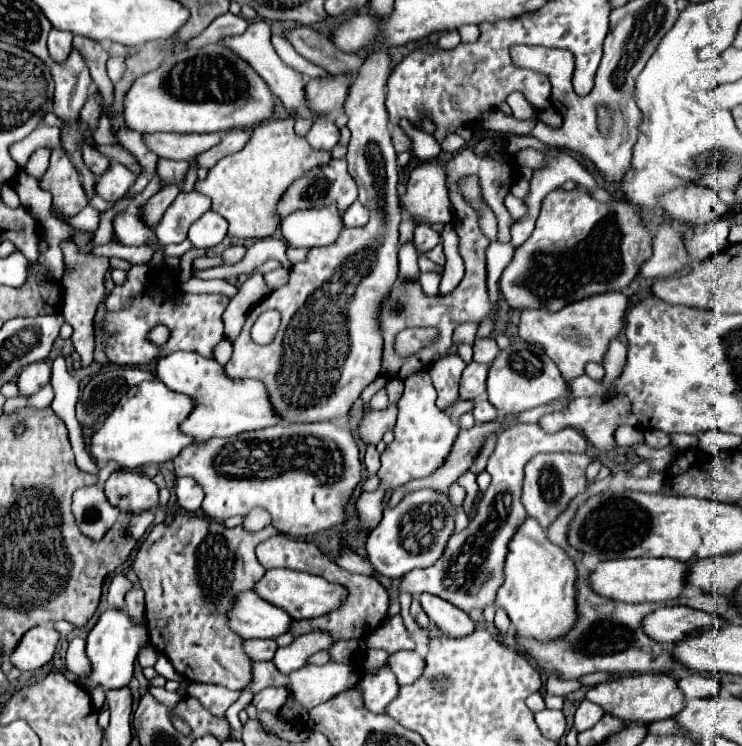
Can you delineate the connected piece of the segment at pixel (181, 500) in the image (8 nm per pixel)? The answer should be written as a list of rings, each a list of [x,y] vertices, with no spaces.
[[[177,478],[177,504],[187,512],[197,512],[203,502],[203,490],[191,478]]]

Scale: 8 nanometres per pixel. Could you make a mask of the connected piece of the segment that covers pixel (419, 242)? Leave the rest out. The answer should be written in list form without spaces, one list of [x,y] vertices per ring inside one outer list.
[[[415,228],[415,246],[419,252],[427,252],[439,244],[439,234],[433,228]]]

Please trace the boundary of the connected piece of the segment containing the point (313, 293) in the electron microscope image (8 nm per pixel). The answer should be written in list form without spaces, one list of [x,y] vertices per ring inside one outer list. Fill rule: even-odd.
[[[379,46],[369,50],[365,58],[363,70],[355,76],[349,96],[345,100],[345,114],[349,118],[347,128],[351,130],[351,142],[347,148],[347,164],[349,174],[359,186],[359,202],[371,212],[371,218],[361,228],[341,228],[339,238],[321,248],[311,248],[307,258],[291,268],[289,282],[277,290],[273,290],[265,300],[253,306],[247,314],[247,322],[243,332],[233,342],[233,356],[225,366],[229,376],[245,376],[255,378],[265,384],[269,394],[269,402],[283,424],[297,422],[323,422],[347,416],[353,402],[359,398],[365,386],[369,386],[381,370],[381,354],[383,354],[383,338],[377,328],[377,310],[379,300],[383,300],[391,284],[397,278],[397,248],[399,248],[399,224],[401,224],[401,206],[397,194],[397,164],[395,164],[395,148],[391,142],[389,116],[383,108],[385,84],[389,78],[389,54]],[[267,312],[281,312],[281,326],[271,344],[255,344],[251,340],[251,326],[255,320]]]

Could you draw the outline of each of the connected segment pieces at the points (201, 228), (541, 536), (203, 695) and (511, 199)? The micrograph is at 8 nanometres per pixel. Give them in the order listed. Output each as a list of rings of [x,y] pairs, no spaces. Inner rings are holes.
[[[209,210],[189,228],[189,240],[195,248],[213,248],[227,236],[227,220]]]
[[[525,518],[509,542],[509,552],[503,568],[503,584],[497,590],[495,604],[505,608],[517,634],[539,638],[539,640],[553,640],[555,636],[563,636],[567,630],[571,630],[571,624],[575,624],[577,614],[575,614],[573,580],[575,580],[575,566],[569,560],[569,556],[559,546],[547,540],[543,528],[537,524],[535,518]]]
[[[191,682],[189,688],[187,688],[187,694],[197,698],[211,712],[215,712],[215,716],[223,716],[225,710],[239,698],[239,692],[231,692],[223,686],[199,684],[199,682]]]
[[[509,194],[509,196],[505,198],[505,206],[507,206],[507,210],[509,210],[511,214],[515,214],[515,220],[523,218],[525,212],[527,212],[527,206],[523,204],[523,200],[521,200],[521,198],[515,198],[513,194]]]

